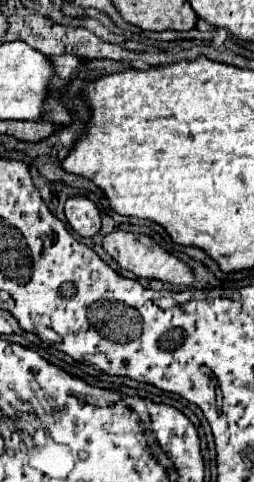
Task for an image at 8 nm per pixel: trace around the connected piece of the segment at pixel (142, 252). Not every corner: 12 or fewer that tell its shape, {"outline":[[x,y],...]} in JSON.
{"outline":[[143,233],[103,239],[119,267],[189,287],[195,273]]}

